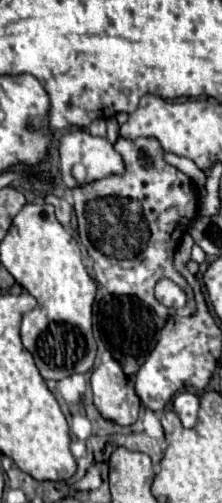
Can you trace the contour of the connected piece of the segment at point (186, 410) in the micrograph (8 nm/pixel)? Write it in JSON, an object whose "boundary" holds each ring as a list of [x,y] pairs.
{"boundary":[[[190,392],[176,394],[176,398],[174,398],[174,412],[180,416],[184,428],[194,428],[196,426],[196,422],[198,422],[198,408],[200,408],[200,402],[198,402],[196,394],[190,394]]]}

